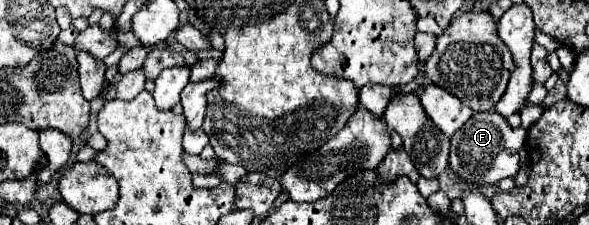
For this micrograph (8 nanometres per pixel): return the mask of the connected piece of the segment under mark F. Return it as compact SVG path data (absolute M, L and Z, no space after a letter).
M494 110L490 112L476 112L454 136L452 136L452 146L450 146L450 170L466 180L468 184L498 184L504 178L514 178L520 170L520 150L526 140L526 128L512 128L504 116L496 114Z

